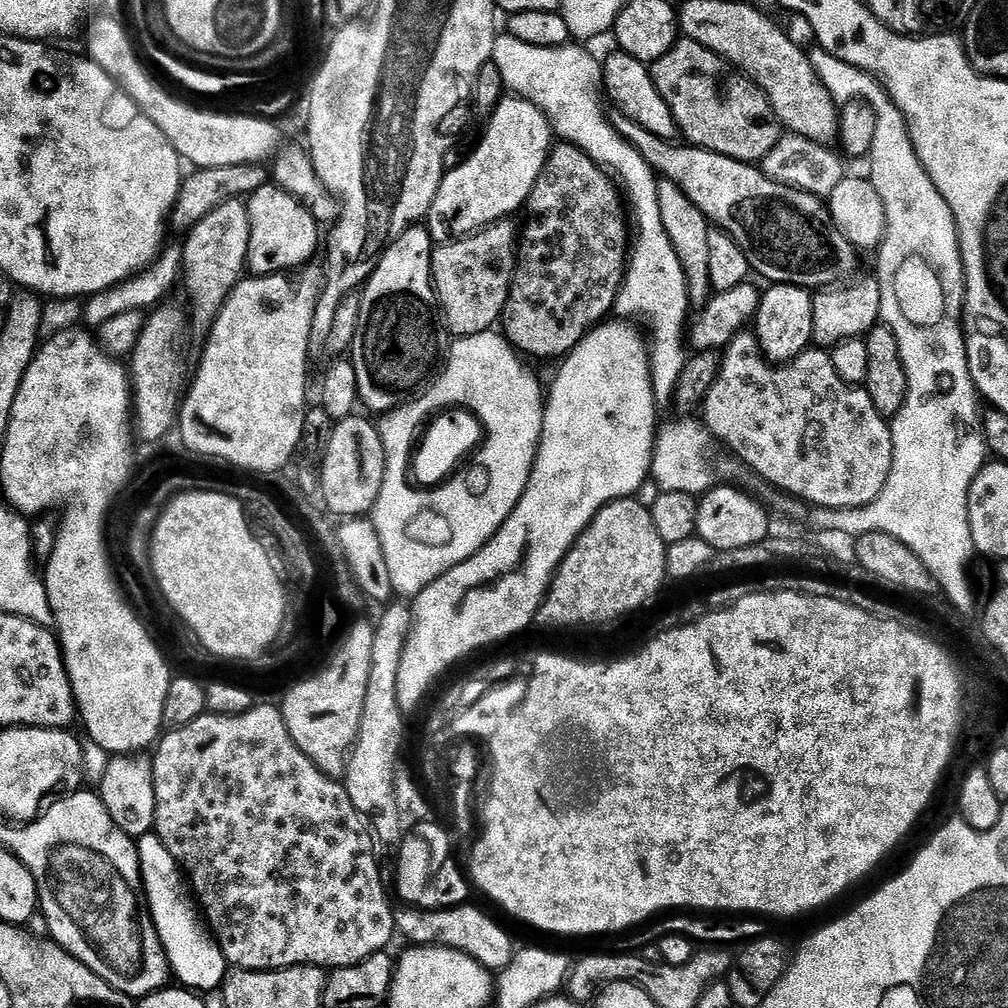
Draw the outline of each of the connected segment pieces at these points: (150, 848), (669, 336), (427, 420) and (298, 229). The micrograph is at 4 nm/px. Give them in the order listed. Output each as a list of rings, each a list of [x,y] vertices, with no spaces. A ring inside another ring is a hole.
[[[155,834],[139,837],[136,849],[140,859],[140,873],[144,879],[144,892],[148,896],[148,908],[152,912],[158,938],[166,950],[173,977],[183,987],[197,994],[217,991],[223,985],[230,965],[222,954],[220,943],[202,919],[180,863],[174,858],[174,854],[170,854],[170,850],[166,850],[166,846],[162,846]]]
[[[500,34],[497,35],[494,42],[491,63],[498,66],[498,74],[502,74],[502,82],[505,89],[509,93],[515,94],[519,99],[530,100],[534,106],[538,106],[538,110],[542,110],[546,114],[546,118],[552,124],[553,133],[561,141],[570,143],[576,148],[581,148],[596,164],[615,173],[623,191],[626,193],[627,199],[630,201],[631,211],[633,208],[637,212],[634,228],[635,231],[637,228],[640,233],[637,236],[635,233],[634,243],[630,248],[624,284],[620,287],[615,311],[624,318],[641,316],[652,326],[652,336],[650,332],[652,389],[657,401],[671,401],[676,395],[678,380],[690,355],[689,349],[684,349],[684,342],[686,346],[684,323],[688,320],[688,312],[690,313],[686,274],[682,270],[682,264],[678,262],[678,254],[674,250],[674,246],[668,237],[666,226],[662,222],[662,213],[658,211],[657,173],[653,172],[646,162],[646,158],[642,158],[642,154],[638,154],[636,147],[612,125],[609,113],[607,111],[604,113],[604,108],[600,105],[600,91],[604,82],[604,70],[601,61],[599,59],[595,60],[584,48],[572,47],[543,48],[542,46],[526,46],[525,44],[520,44],[518,38]]]
[[[489,330],[473,336],[453,339],[446,356],[446,363],[439,375],[435,377],[431,387],[423,394],[409,400],[407,404],[393,408],[381,419],[384,421],[379,421],[378,424],[380,437],[386,450],[386,474],[382,482],[382,494],[378,494],[378,502],[370,513],[370,519],[376,527],[378,538],[381,539],[382,553],[385,554],[386,566],[389,567],[390,582],[393,584],[395,593],[402,598],[415,598],[422,590],[426,590],[426,586],[430,586],[430,582],[434,582],[454,566],[466,562],[466,558],[482,550],[482,546],[486,546],[486,542],[506,522],[506,518],[510,518],[510,514],[518,506],[526,490],[532,467],[536,465],[536,452],[540,449],[540,435],[544,429],[545,393],[542,388],[540,392],[540,384],[536,381],[535,374],[523,364],[525,361],[521,353],[517,352],[499,331]]]
[[[276,183],[263,184],[259,190],[252,193],[246,200],[248,217],[250,218],[250,246],[248,247],[247,271],[254,276],[274,276],[277,274],[291,273],[291,268],[300,268],[316,252],[316,247],[321,247],[321,225],[311,216],[310,210],[299,201],[294,194],[288,193]]]

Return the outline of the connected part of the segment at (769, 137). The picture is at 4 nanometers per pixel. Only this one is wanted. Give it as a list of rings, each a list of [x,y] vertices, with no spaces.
[[[681,38],[677,40],[674,47],[669,50],[666,54],[662,54],[660,60],[655,60],[650,66],[650,71],[652,73],[652,81],[654,86],[658,90],[658,94],[666,102],[666,106],[670,106],[670,114],[674,114],[674,122],[678,129],[679,135],[681,137],[685,136],[687,143],[693,148],[705,148],[707,152],[717,152],[722,154],[726,158],[734,158],[735,160],[740,160],[743,164],[756,164],[764,159],[764,156],[770,154],[775,148],[775,144],[778,143],[782,137],[782,125],[779,120],[777,120],[774,110],[770,106],[770,102],[766,98],[766,94],[762,89],[757,86],[757,84],[752,83],[747,76],[736,71],[731,64],[724,63],[720,59],[718,54],[714,54],[706,46],[702,46],[698,42],[687,38]]]

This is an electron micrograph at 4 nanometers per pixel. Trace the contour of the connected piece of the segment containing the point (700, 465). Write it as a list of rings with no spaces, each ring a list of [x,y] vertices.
[[[699,419],[672,420],[656,433],[656,451],[652,455],[651,479],[661,492],[685,492],[699,497],[717,487],[716,475],[720,464],[716,461],[714,437]]]

